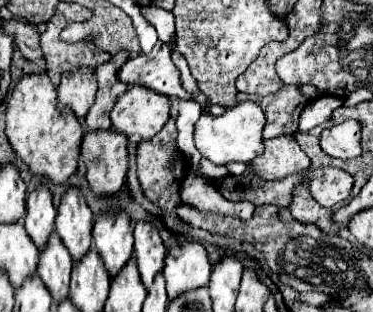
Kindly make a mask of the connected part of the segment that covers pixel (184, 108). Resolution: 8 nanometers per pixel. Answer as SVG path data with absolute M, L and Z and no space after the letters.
M171 97L171 109L175 113L175 125L177 125L177 147L183 153L187 165L195 167L201 163L202 156L193 145L193 125L197 123L201 115L201 107L195 101Z

